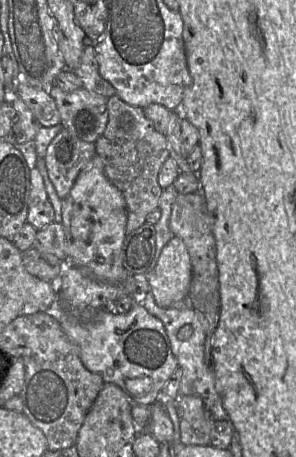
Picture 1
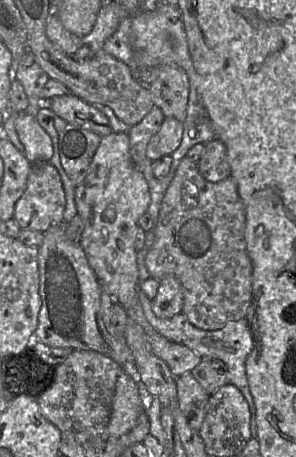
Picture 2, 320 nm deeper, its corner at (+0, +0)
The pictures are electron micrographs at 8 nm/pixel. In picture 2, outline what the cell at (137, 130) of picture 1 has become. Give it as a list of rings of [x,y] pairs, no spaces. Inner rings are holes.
[[[154,105],[150,112],[128,131],[129,152],[137,170],[147,180],[155,178],[153,174],[153,162],[147,157],[146,149],[151,138],[158,132],[165,116],[162,110]]]

